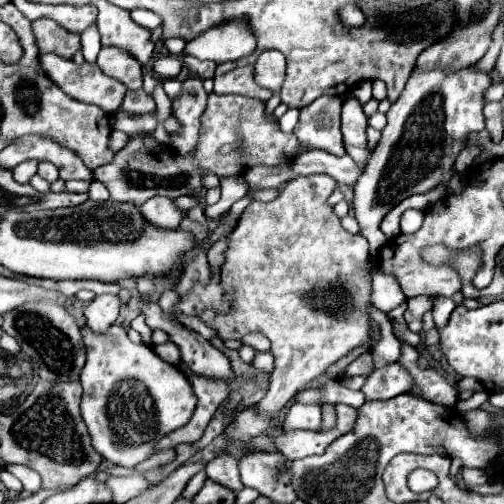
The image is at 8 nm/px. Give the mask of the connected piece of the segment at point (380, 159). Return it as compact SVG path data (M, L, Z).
M466 68L454 74L440 70L412 74L398 102L388 110L388 124L374 148L362 176L354 184L354 210L360 234L370 242L370 256L376 258L388 242L380 230L382 218L402 200L414 194L426 194L452 178L454 162L464 148L464 136L484 128L484 90L490 84L478 84L478 72Z

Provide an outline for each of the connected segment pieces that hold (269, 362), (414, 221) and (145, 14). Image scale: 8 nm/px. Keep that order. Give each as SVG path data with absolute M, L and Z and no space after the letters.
M258 352L256 356L254 356L254 362L252 362L252 366L256 368L256 370L262 370L262 372L272 372L274 370L274 356L270 354L270 352Z
M406 210L402 214L402 232L416 232L422 226L424 210Z
M144 8L132 10L130 16L132 16L132 20L134 20L136 24L140 24L140 26L144 26L144 28L148 28L148 30L154 30L156 26L162 24L162 18L160 18L158 14L152 14L152 12L144 10Z

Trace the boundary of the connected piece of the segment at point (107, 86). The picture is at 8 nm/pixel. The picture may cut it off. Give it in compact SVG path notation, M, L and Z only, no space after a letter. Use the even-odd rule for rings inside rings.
M54 52L42 54L42 56L40 56L40 62L42 62L42 68L44 68L44 72L48 74L48 78L50 78L56 86L60 86L66 94L70 94L72 98L84 100L84 102L88 102L88 104L96 104L96 106L104 108L106 112L114 112L114 110L120 108L120 104L122 104L122 100L124 100L124 94L126 94L126 86L124 86L120 80L106 76L96 64L84 62L86 74L82 74L82 72L80 72L80 66L78 66L74 60L64 58L64 56L58 56L58 54L54 54Z

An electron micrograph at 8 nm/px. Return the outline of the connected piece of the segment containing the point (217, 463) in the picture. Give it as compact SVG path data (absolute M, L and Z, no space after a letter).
M218 454L214 460L210 460L206 464L206 474L208 478L216 480L218 484L224 484L226 488L232 488L232 490L244 488L238 476L238 462L230 454Z

